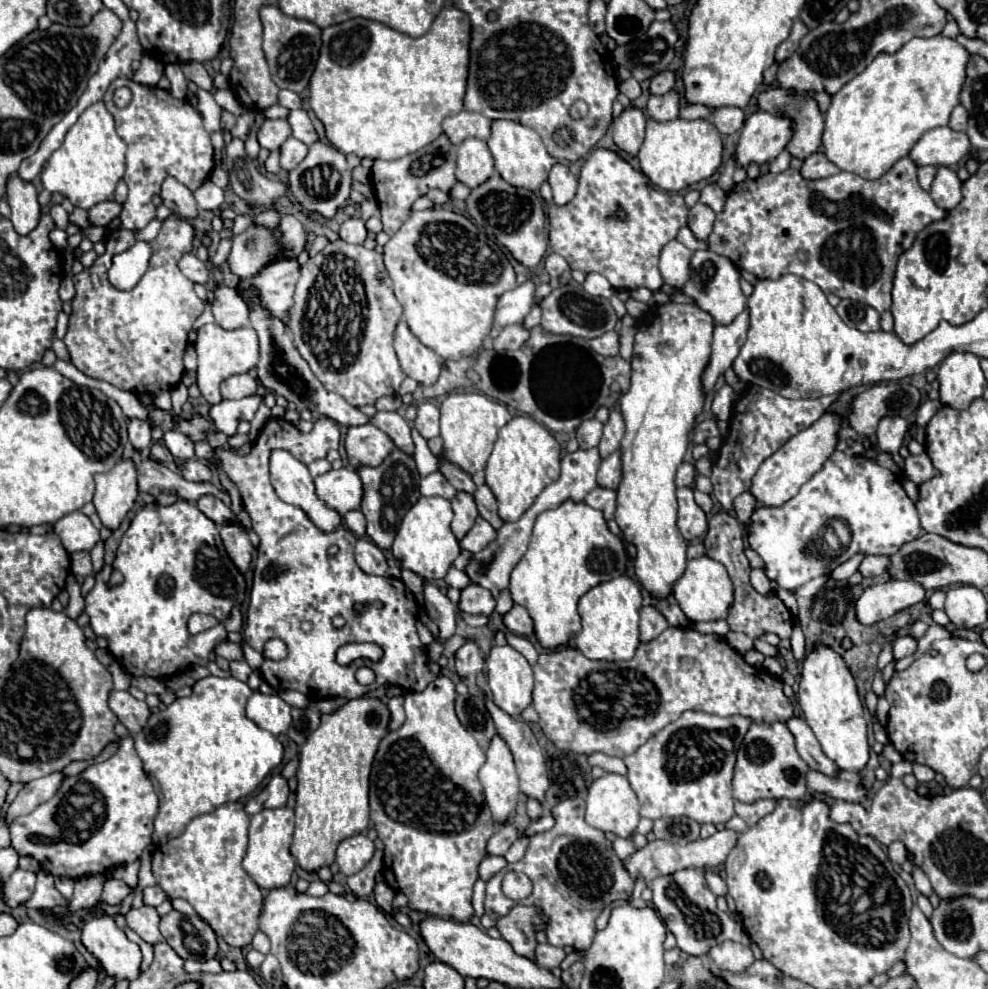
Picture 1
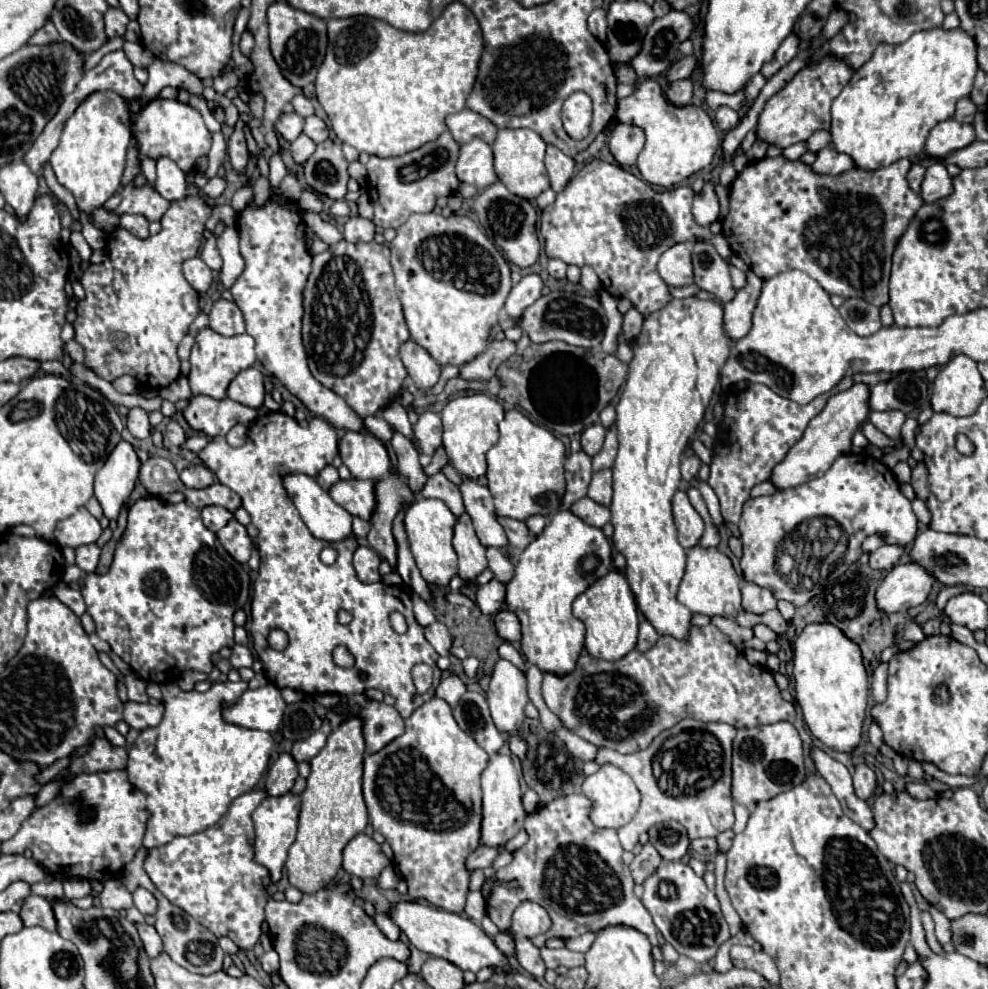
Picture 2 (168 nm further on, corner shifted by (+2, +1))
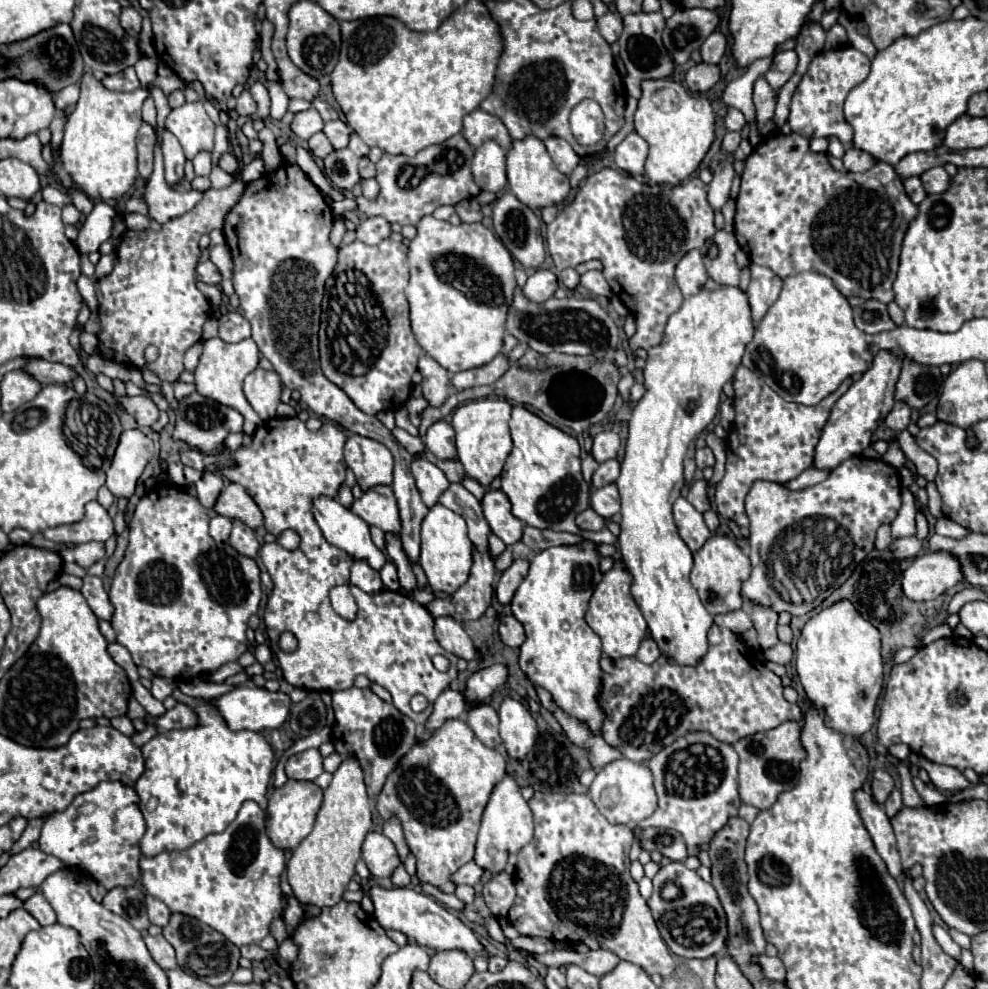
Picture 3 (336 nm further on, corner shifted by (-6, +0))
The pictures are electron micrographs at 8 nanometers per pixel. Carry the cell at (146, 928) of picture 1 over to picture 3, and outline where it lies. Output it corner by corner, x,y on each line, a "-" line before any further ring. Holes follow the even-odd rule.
146,935
146,937
144,937
144,943
146,943
150,955
154,957
154,961
156,961
162,969
168,971
168,969
174,969
174,967
176,967
176,953
174,953
172,945
170,945
162,935
156,935
156,937

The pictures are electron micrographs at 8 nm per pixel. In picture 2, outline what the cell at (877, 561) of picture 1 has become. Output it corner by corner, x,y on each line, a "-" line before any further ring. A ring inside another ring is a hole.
884,544
882,548
878,548
876,552
870,554
870,566
874,570
890,570
890,568
894,568
898,564
902,554
904,554
904,548

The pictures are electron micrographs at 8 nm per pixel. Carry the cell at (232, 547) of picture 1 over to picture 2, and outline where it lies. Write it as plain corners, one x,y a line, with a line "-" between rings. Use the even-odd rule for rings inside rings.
232,518
222,530
216,532
220,544
226,548
226,552
240,564
246,564
250,558
250,550
252,550
252,540
246,532
246,528
236,522
236,518

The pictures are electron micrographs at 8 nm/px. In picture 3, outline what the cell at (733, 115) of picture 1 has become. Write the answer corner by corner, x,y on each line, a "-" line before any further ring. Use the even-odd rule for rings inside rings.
728,109
726,117
724,117
724,123
726,123
728,131
740,131
744,127
746,119
744,119
744,115
738,109

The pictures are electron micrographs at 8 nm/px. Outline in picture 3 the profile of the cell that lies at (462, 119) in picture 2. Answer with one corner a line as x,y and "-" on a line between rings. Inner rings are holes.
474,109
464,117
462,135
472,147
480,147
484,141
496,141
504,151
512,147
512,139
504,123
482,109

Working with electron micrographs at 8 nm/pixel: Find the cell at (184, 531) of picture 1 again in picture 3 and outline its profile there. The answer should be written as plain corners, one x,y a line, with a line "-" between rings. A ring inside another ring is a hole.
176,485
156,487
146,493
130,521
130,543
108,591
114,605
110,623
118,633
116,641
130,651
134,663
148,667
158,677
188,679
214,673
224,663
238,661
248,649
248,619
258,611
262,597
260,569
254,559
236,555
228,545
216,543
208,533
208,523
208,509

